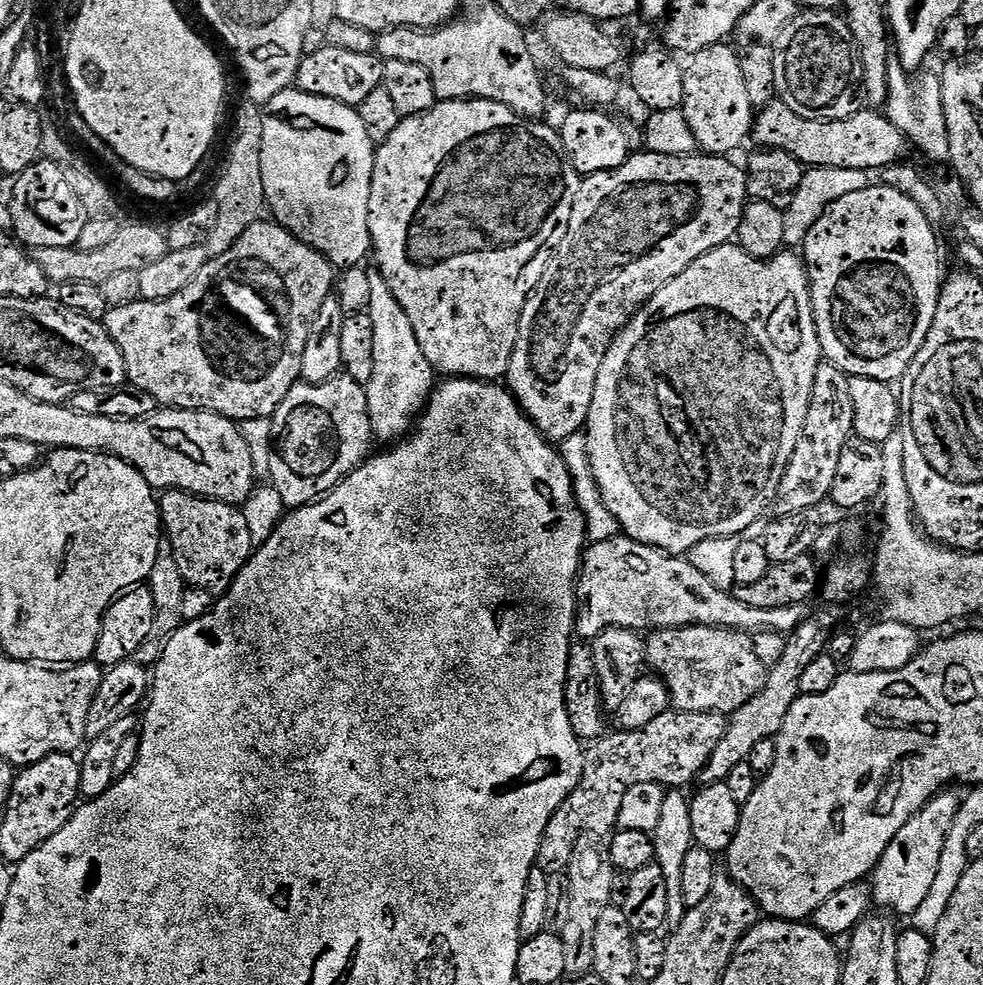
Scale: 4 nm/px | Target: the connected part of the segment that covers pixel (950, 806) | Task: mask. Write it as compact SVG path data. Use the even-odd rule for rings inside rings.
M945 790L932 797L922 811L912 816L910 822L898 832L886 846L880 863L874 869L872 898L884 908L893 908L898 915L910 918L926 902L926 894L930 894L930 886L934 886L934 874L938 874L938 862L942 858L942 850L946 838L953 831L952 823L960 812L960 804Z

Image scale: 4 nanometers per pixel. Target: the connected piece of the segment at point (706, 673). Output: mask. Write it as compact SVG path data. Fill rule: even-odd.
M690 626L689 628L661 628L647 637L646 664L652 667L657 677L663 681L671 696L671 707L678 712L717 712L719 708L730 708L733 712L742 707L740 700L744 696L754 696L760 691L764 682L766 669L760 664L755 653L753 637L747 631L735 628L707 628L706 626ZM736 684L744 684L740 688L740 700L732 700L732 692L736 692Z

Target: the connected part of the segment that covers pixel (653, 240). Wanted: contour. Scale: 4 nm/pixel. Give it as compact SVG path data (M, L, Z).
M692 154L687 157L688 177L675 181L684 190L694 190L698 200L688 204L686 210L672 204L654 204L652 188L661 183L640 164L636 172L627 167L614 172L599 172L587 177L572 200L572 213L568 216L568 229L550 259L532 297L520 315L518 338L514 342L508 363L507 387L515 396L523 412L549 441L568 440L588 423L590 402L602 358L616 341L616 336L633 316L678 274L682 274L695 260L710 250L721 248L739 233L744 209L749 203L748 180L738 165L724 154Z

